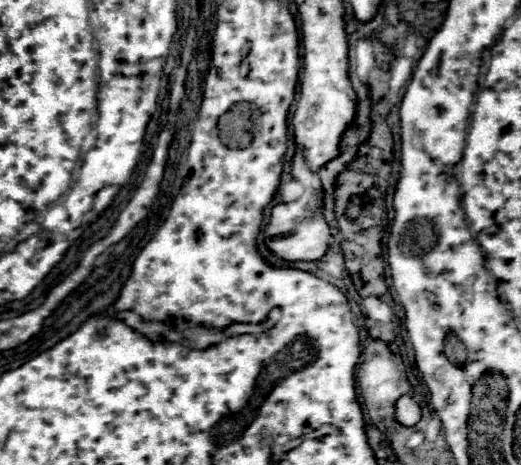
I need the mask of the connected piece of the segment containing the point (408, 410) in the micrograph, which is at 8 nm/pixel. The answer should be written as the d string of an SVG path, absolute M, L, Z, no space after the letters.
M400 396L394 404L394 420L402 426L414 426L422 418L420 406L410 396Z

